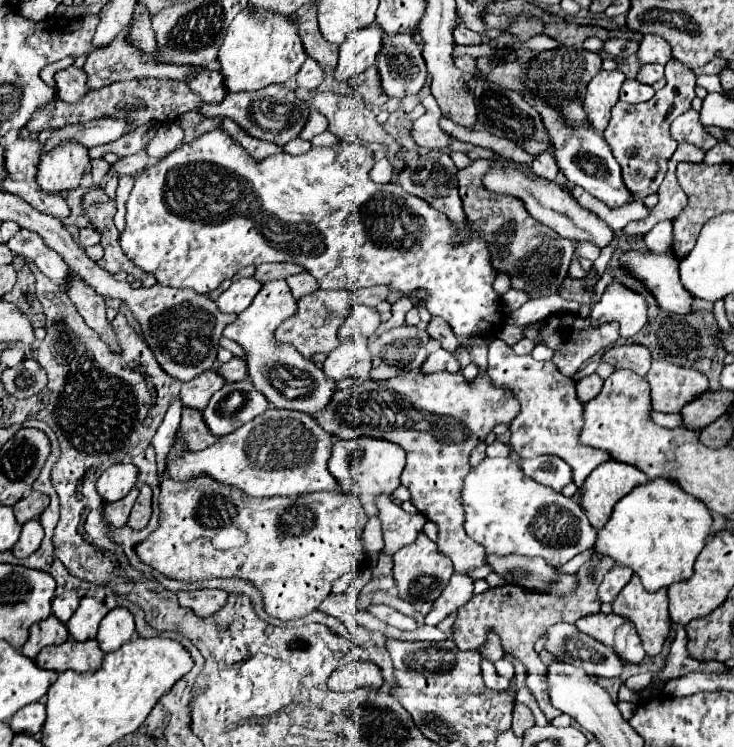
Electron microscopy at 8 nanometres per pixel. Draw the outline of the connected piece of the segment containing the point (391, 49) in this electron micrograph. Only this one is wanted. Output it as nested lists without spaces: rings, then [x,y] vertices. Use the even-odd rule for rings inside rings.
[[[409,34],[387,36],[383,50],[377,56],[383,92],[389,98],[417,94],[427,78],[425,60],[415,40]]]

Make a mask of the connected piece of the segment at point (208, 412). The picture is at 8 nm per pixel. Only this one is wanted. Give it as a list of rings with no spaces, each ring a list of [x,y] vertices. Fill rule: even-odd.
[[[249,380],[225,384],[203,410],[205,424],[217,436],[225,436],[251,422],[269,408],[269,400]]]

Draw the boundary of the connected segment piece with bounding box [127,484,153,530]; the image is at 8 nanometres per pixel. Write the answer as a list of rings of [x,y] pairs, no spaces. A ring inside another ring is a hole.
[[[143,484],[141,486],[141,494],[139,494],[139,498],[137,498],[137,502],[135,502],[133,510],[131,510],[129,522],[127,522],[131,528],[141,530],[151,520],[151,512],[153,512],[153,508],[151,508],[151,496],[153,496],[151,488],[147,484]]]

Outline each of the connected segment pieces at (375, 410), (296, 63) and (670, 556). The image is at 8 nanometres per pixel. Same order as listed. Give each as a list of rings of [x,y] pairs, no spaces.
[[[409,372],[383,382],[367,380],[349,390],[337,390],[329,406],[315,414],[315,420],[325,432],[345,440],[381,436],[397,442],[407,452],[401,484],[409,488],[417,510],[439,526],[437,546],[453,560],[455,572],[469,574],[469,570],[485,566],[487,556],[485,548],[471,540],[463,528],[461,484],[471,468],[469,454],[495,424],[509,424],[517,412],[519,402],[513,394],[493,386],[487,374],[467,382],[461,372]]]
[[[247,6],[245,10],[241,10],[231,26],[227,28],[223,46],[219,50],[219,60],[223,66],[223,74],[225,74],[225,86],[229,92],[239,92],[239,90],[259,90],[265,88],[269,84],[283,84],[287,82],[291,76],[295,76],[301,70],[301,64],[307,60],[305,48],[301,44],[301,38],[297,34],[297,20],[295,14],[289,16],[281,16],[277,12],[259,12],[253,10],[251,6]]]
[[[657,478],[633,488],[615,504],[611,520],[597,530],[595,550],[611,556],[617,564],[631,566],[645,590],[655,592],[693,576],[693,564],[711,536],[711,524],[711,512],[701,500],[687,494],[677,482]]]

